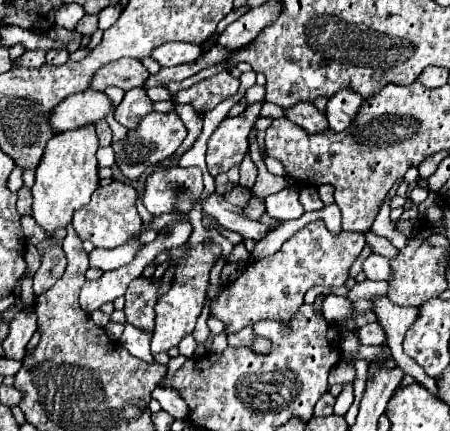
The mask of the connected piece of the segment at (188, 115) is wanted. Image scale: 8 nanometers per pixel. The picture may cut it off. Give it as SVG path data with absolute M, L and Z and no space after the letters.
M176 104L176 106L174 106L174 112L182 118L182 122L184 122L186 128L188 128L186 140L184 140L182 146L176 150L176 156L182 156L182 154L194 144L194 140L198 138L198 134L202 132L202 116L198 116L198 114L194 112L194 108L192 108L192 106L186 106L186 104Z

